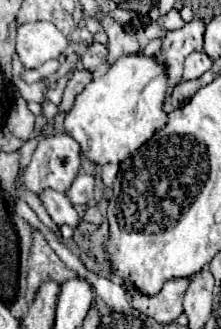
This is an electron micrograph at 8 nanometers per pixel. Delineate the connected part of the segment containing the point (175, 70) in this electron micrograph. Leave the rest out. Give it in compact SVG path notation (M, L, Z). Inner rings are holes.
M190 21L178 31L166 31L162 39L160 51L154 55L158 63L164 63L166 75L168 75L168 93L166 103L170 103L172 89L182 81L182 65L188 53L202 51L202 35L204 35L204 23L202 21Z

